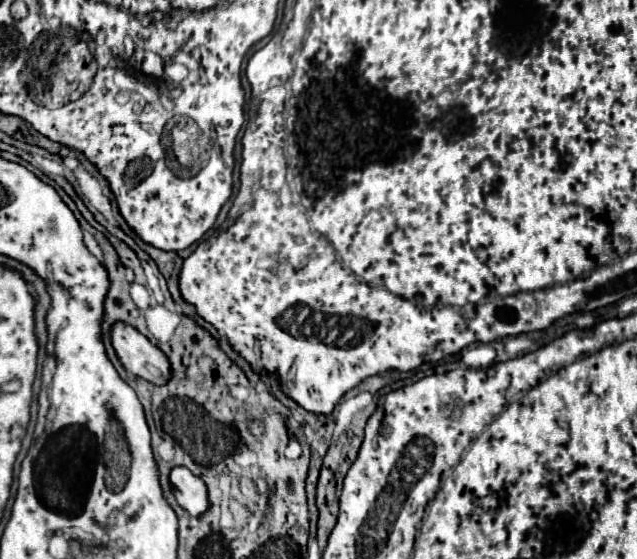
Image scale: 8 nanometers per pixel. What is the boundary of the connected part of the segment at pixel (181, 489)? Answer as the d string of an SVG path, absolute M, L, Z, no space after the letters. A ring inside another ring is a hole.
M175 467L171 471L171 483L179 505L189 515L199 517L209 509L211 503L207 501L207 485L203 485L203 479L195 477L187 467Z

